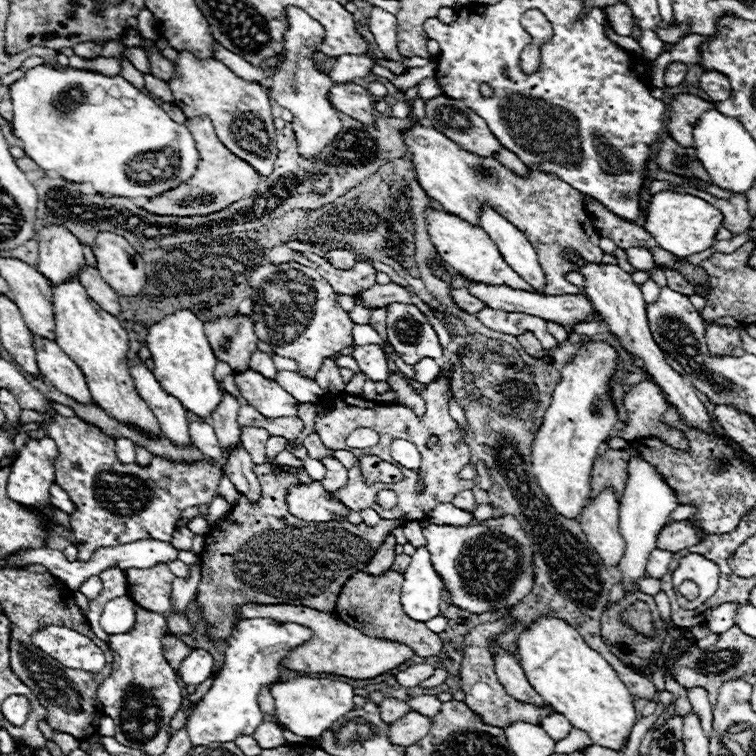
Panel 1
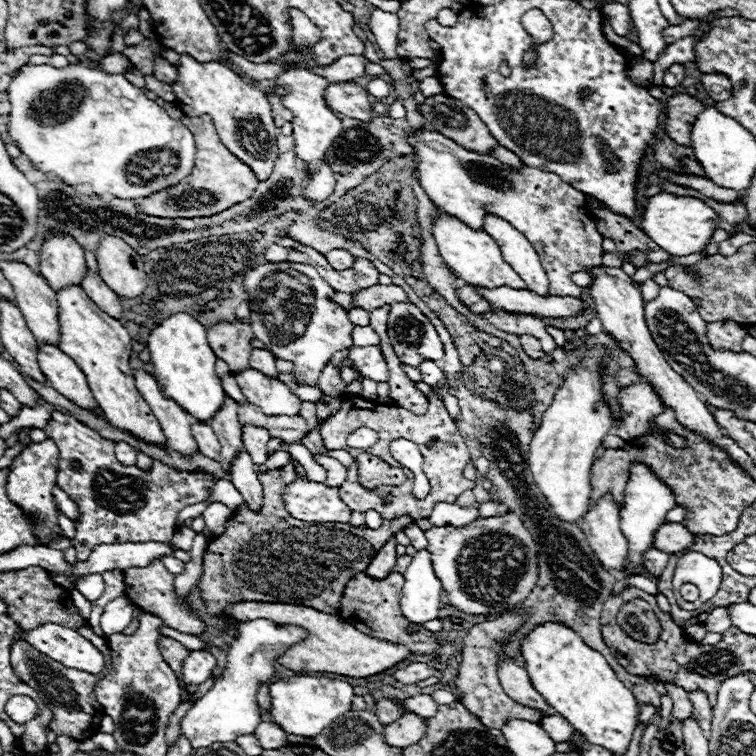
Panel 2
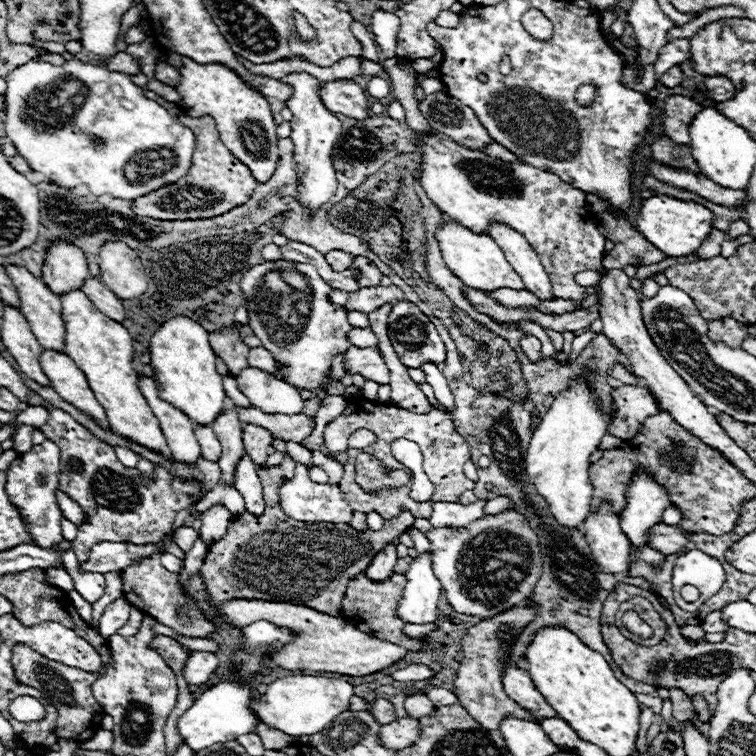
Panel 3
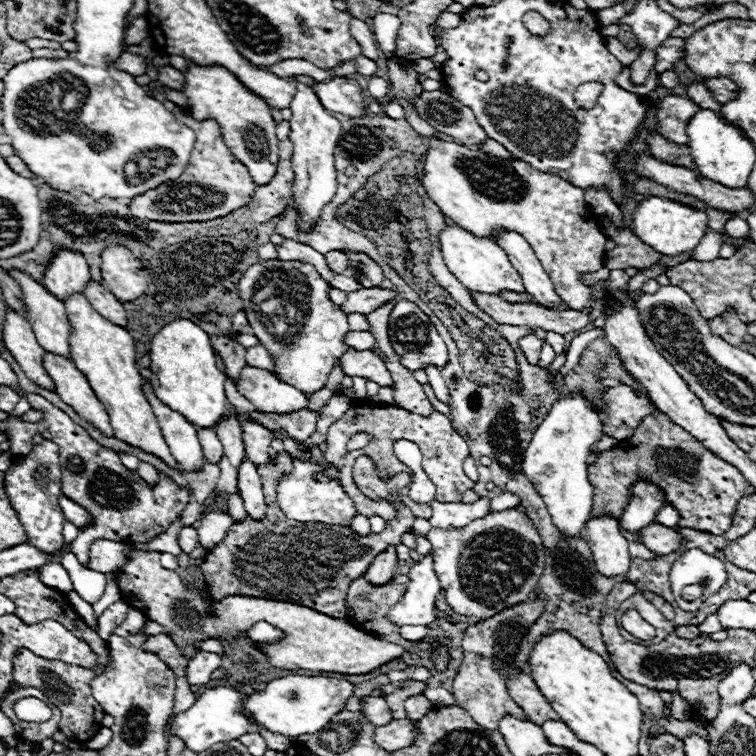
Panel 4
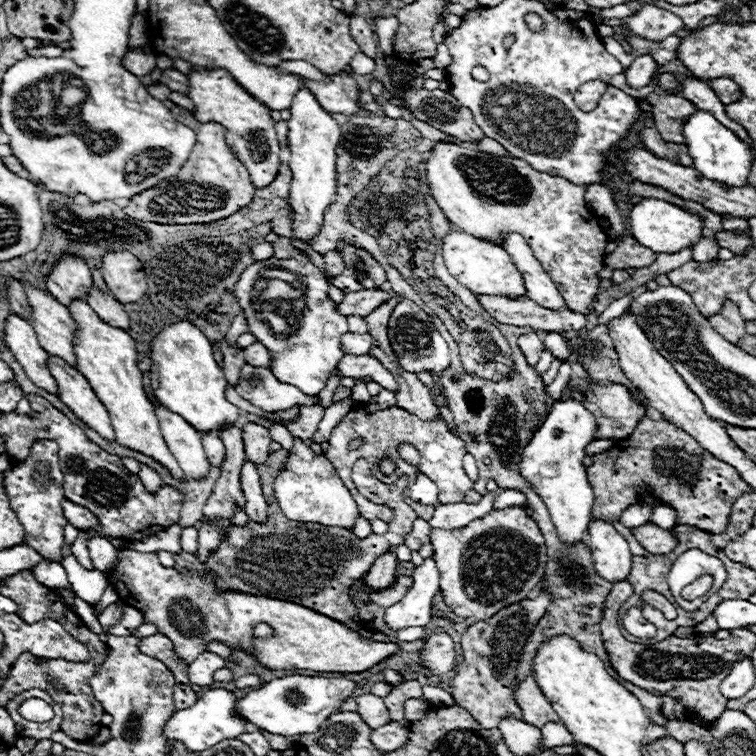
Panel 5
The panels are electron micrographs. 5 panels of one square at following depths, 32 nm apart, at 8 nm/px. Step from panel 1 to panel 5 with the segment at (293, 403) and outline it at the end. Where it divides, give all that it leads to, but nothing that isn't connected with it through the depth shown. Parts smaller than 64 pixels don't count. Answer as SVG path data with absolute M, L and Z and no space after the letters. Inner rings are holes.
M246 364L240 372L236 392L244 400L268 412L286 410L288 406L294 406L294 404L310 406L318 401L316 396L306 396L296 386L276 380L270 368L258 368L250 364Z

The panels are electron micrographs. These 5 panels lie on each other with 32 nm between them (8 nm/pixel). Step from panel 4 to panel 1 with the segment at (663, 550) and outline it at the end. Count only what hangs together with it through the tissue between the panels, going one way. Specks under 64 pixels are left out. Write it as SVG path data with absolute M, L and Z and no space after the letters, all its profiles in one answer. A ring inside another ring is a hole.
M682 520L682 522L670 522L670 524L666 524L660 530L656 548L670 550L670 552L680 552L684 548L690 548L694 542L700 542L702 536L704 534L692 530L686 520Z

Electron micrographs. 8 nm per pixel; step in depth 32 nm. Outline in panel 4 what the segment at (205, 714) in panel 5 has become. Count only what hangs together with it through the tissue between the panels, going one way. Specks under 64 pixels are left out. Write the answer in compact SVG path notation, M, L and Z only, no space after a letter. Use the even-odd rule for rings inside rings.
M226 686L210 688L194 702L192 708L188 708L172 718L172 726L170 726L172 734L182 738L186 748L190 748L194 752L202 752L218 742L236 740L242 734L258 732L259 728L255 728L254 722L248 716L244 716L240 710L244 698L246 696L234 688L226 688Z

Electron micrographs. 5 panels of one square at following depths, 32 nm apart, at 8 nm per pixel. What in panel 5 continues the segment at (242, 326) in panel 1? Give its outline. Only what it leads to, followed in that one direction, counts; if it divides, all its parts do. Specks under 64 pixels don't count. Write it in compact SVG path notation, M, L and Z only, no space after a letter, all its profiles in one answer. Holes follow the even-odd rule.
M222 342L216 344L224 356L224 378L230 386L236 386L238 382L238 376L240 376L240 368L246 364L244 362L244 350L236 348L236 346L226 346Z

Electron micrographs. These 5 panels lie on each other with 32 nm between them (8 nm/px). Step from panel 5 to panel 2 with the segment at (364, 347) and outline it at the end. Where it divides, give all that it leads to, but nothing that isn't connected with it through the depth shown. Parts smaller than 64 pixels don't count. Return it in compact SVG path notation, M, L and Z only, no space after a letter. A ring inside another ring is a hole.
M356 326L352 330L352 342L354 342L354 346L378 346L380 338L370 326L366 326L366 328Z

